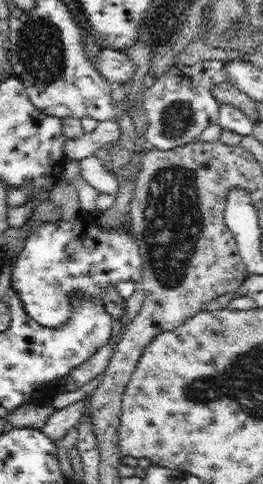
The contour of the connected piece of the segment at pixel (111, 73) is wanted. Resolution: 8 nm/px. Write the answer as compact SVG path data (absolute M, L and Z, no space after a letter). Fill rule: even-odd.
M101 48L92 59L92 64L107 82L119 85L127 85L131 82L136 69L136 65L125 51L113 48Z

